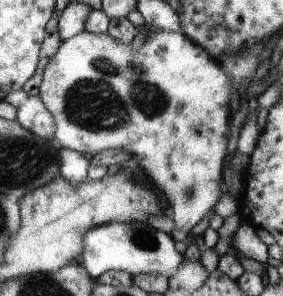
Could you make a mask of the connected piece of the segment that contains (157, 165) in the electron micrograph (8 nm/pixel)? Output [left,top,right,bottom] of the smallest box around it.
[40,30,234,241]

